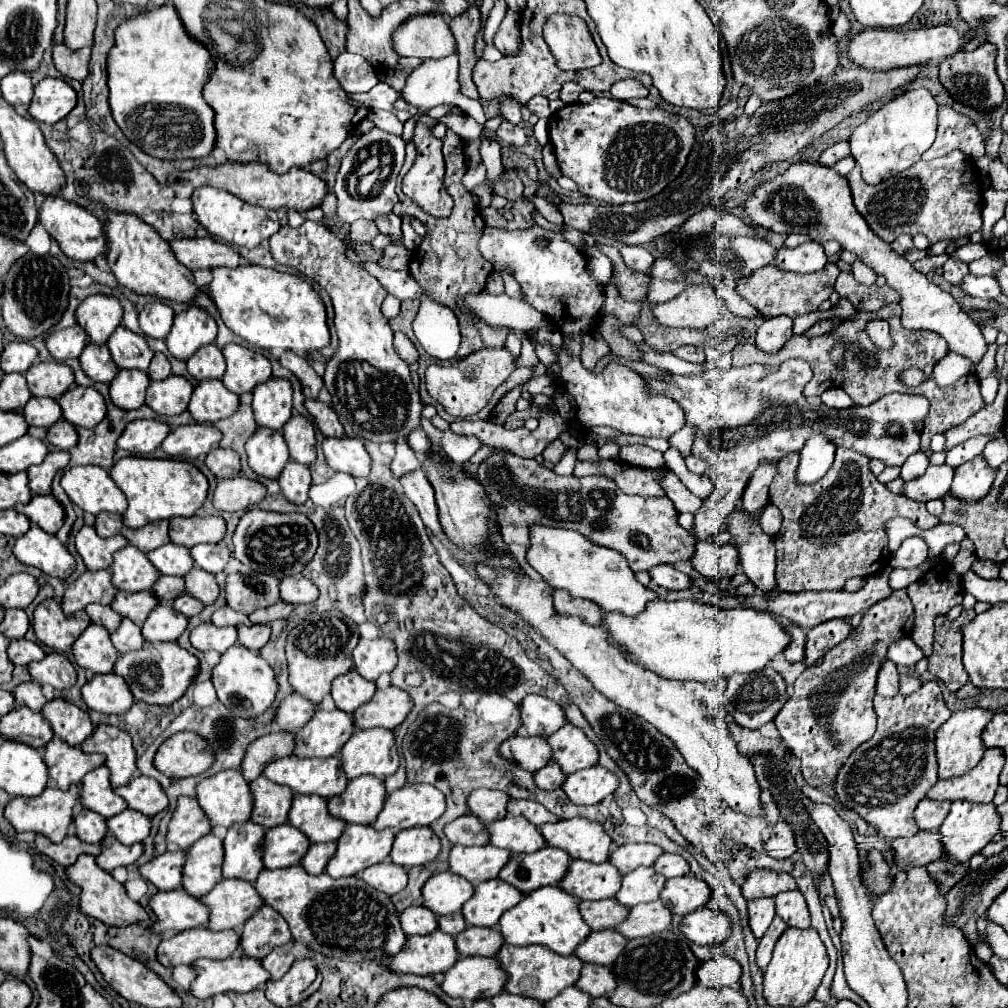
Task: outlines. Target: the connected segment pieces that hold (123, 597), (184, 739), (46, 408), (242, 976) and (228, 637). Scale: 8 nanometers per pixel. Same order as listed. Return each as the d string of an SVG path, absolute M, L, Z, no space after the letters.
M117 592L111 602L111 608L115 608L115 612L119 612L123 618L129 618L141 626L151 608L157 604L159 602L155 600L155 596L151 596L151 592L137 592L137 594Z
M195 732L173 734L159 746L153 758L153 766L169 778L199 776L209 764L211 752L207 752L207 744L203 744Z
M31 398L23 408L23 416L29 426L49 428L61 420L61 408L53 398Z
M231 956L221 962L201 958L193 962L193 968L197 976L189 992L199 1000L209 1000L221 992L251 992L267 982L267 970L259 960Z
M211 622L207 624L199 624L197 628L191 630L189 642L193 648L205 652L205 650L215 650L219 654L223 654L229 646L233 646L237 642L237 630L227 626L227 628L217 628Z

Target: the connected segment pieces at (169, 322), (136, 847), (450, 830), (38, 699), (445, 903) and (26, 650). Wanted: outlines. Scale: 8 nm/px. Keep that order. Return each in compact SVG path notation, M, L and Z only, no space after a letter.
M161 300L149 302L143 308L143 312L139 312L139 328L149 338L165 340L171 326L173 326L173 310Z
M107 834L101 840L101 854L95 858L97 866L111 872L117 866L129 866L133 862L137 862L137 858L143 854L143 846L141 844L131 844L131 846L123 846L119 844L119 840L115 840L111 834Z
M471 814L459 816L457 820L449 822L443 828L443 832L451 844L461 844L461 846L487 844L487 836L483 836L483 824L479 820L475 820L475 816L471 816Z
M35 680L23 682L23 684L15 686L15 688L13 688L13 698L15 698L15 704L17 704L17 706L27 706L27 708L37 710L37 712L39 712L39 710L43 708L43 704L47 702L45 696L41 694L41 686L39 686Z
M453 872L433 874L423 886L423 906L433 914L459 912L471 896L473 886Z
M25 638L11 640L7 654L13 664L21 664L21 666L27 666L33 660L43 660L43 656L45 656L43 648L37 642L29 642Z

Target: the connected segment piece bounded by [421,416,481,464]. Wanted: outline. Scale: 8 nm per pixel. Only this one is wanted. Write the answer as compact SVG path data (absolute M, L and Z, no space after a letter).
M421 416L421 426L423 426L423 430L427 432L429 440L441 442L441 446L443 446L445 452L447 452L447 456L449 456L453 462L457 462L457 464L467 462L467 460L479 450L479 446L481 446L481 442L479 442L477 436L457 436L457 434L453 434L451 430L441 432L441 430L437 430L437 428L431 424L429 418L423 418L423 416Z

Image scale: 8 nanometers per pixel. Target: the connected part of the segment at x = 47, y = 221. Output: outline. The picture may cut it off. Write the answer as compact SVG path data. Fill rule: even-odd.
M47 196L43 200L41 212L39 212L39 224L49 232L53 240L57 240L63 254L71 260L79 262L95 262L99 256L107 256L107 238L103 224L85 208L79 208L77 204L67 202L63 196Z

